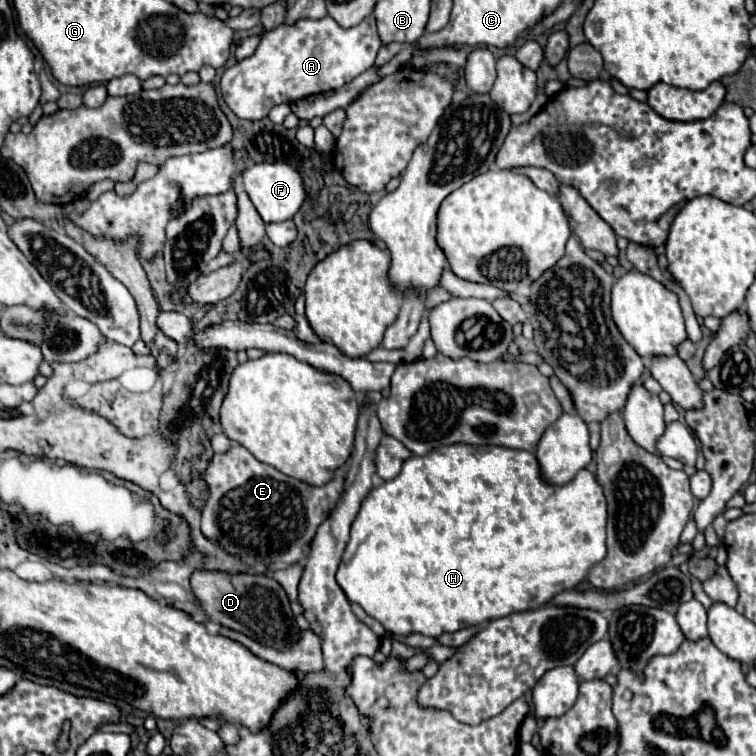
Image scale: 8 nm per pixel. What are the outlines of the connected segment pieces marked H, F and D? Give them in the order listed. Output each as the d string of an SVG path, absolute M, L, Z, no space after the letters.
M447 445L433 449L431 453L423 457L409 457L403 463L401 473L385 481L383 485L375 487L363 501L361 511L357 513L353 525L351 525L351 539L345 547L343 559L337 569L337 583L345 591L347 599L353 603L359 603L367 615L377 619L387 631L395 635L409 635L409 633L421 633L427 637L439 637L445 633L455 633L465 627L481 625L481 605L485 599L493 603L493 599L501 599L501 605L495 605L495 615L501 613L517 613L527 609L539 609L541 605L549 603L557 593L575 589L581 581L587 579L587 573L593 565L603 561L607 549L605 549L605 523L607 523L607 501L603 495L603 487L599 485L597 477L589 469L581 469L575 479L571 479L565 485L553 485L547 483L541 475L539 461L529 451L509 449L509 447L495 447L495 445Z
M255 163L249 167L241 177L243 189L249 193L249 199L253 201L257 213L265 223L273 221L287 221L293 219L293 215L299 211L299 207L305 201L305 185L301 173L289 165L289 163Z
M197 571L191 577L191 587L195 597L201 601L203 613L223 627L245 633L247 637L259 641L261 645L273 647L277 651L291 647L299 641L301 629L295 623L295 615L289 607L289 599L283 587L271 577L261 575L225 575L217 571Z

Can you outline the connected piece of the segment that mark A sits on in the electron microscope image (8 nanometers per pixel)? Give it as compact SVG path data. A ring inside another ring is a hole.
M369 15L365 17L359 25L343 29L333 17L323 17L323 19L299 19L293 25L281 23L279 27L265 31L261 37L261 43L257 45L255 53L243 61L239 61L237 65L229 67L223 77L221 77L221 91L225 97L225 103L229 105L229 109L241 117L241 119L263 119L269 115L269 111L275 105L281 103L291 103L291 101L299 101L305 99L309 95L319 95L319 93L327 93L327 91L335 91L341 89L343 85L351 83L357 75L361 75L363 71L367 71L373 61L377 51L381 49L381 41L375 29L375 17Z

